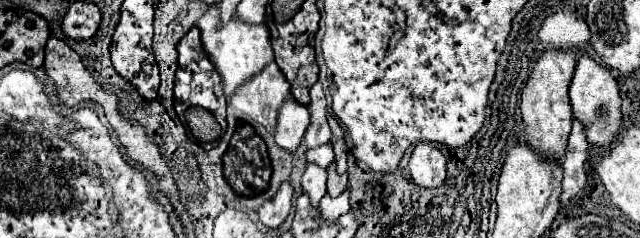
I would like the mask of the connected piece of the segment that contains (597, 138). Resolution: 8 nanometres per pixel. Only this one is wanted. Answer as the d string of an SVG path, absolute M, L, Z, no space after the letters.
M582 54L576 64L576 72L570 84L570 102L574 116L584 124L584 132L590 144L594 146L608 146L614 138L614 132L620 128L620 88L616 78L606 70L602 64L598 64L590 54Z

